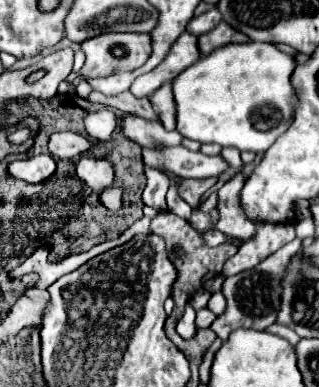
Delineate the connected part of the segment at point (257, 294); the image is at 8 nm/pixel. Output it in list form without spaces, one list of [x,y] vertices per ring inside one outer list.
[[[293,240],[289,244],[285,244],[283,248],[279,248],[275,254],[271,254],[267,260],[263,260],[259,264],[259,268],[253,268],[249,272],[241,272],[237,276],[225,278],[223,282],[223,296],[227,300],[227,308],[221,316],[215,318],[215,322],[211,324],[213,332],[225,340],[233,330],[237,328],[253,328],[253,330],[265,330],[267,326],[271,326],[277,318],[279,312],[279,304],[281,304],[281,288],[279,282],[285,274],[285,266],[289,262],[289,252],[299,252],[301,248],[301,240]]]

